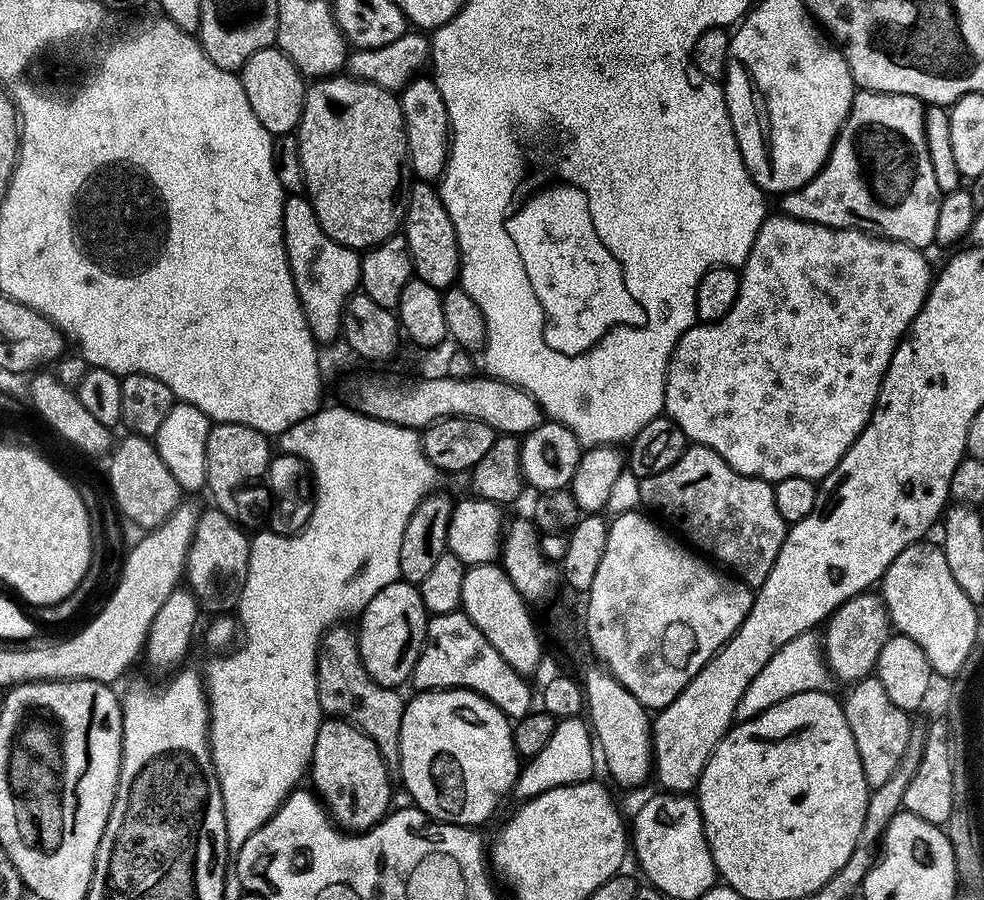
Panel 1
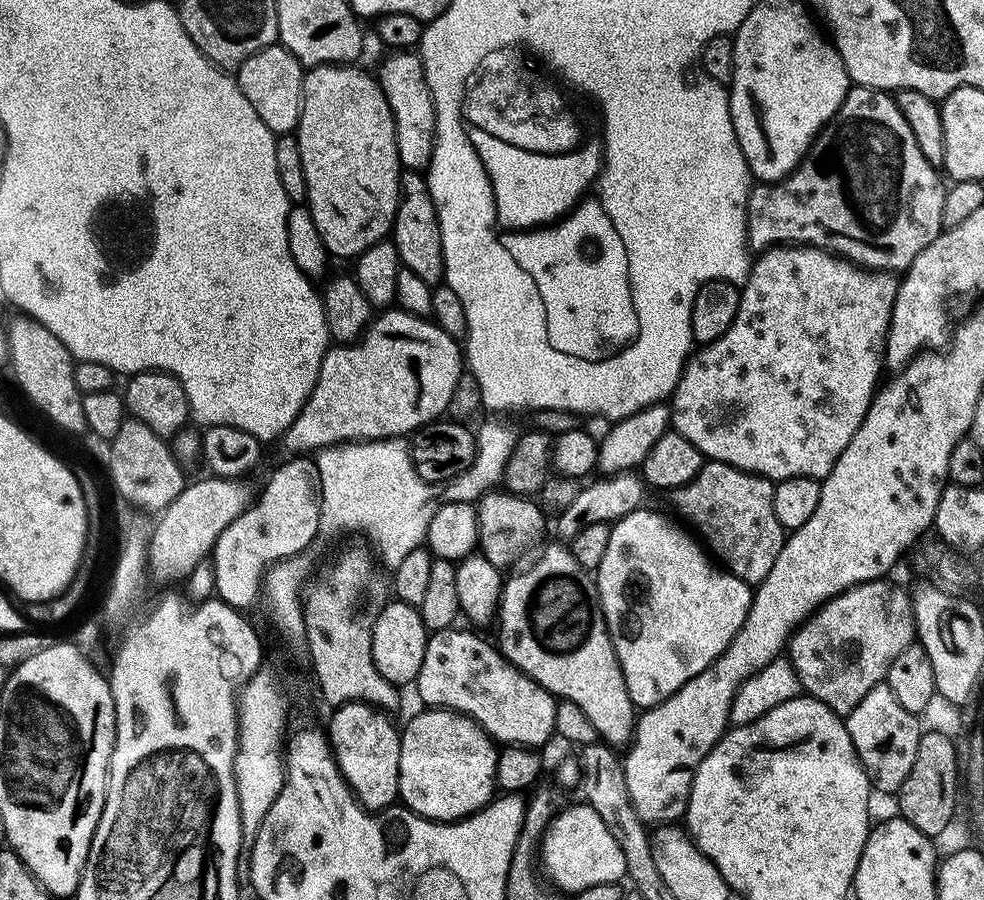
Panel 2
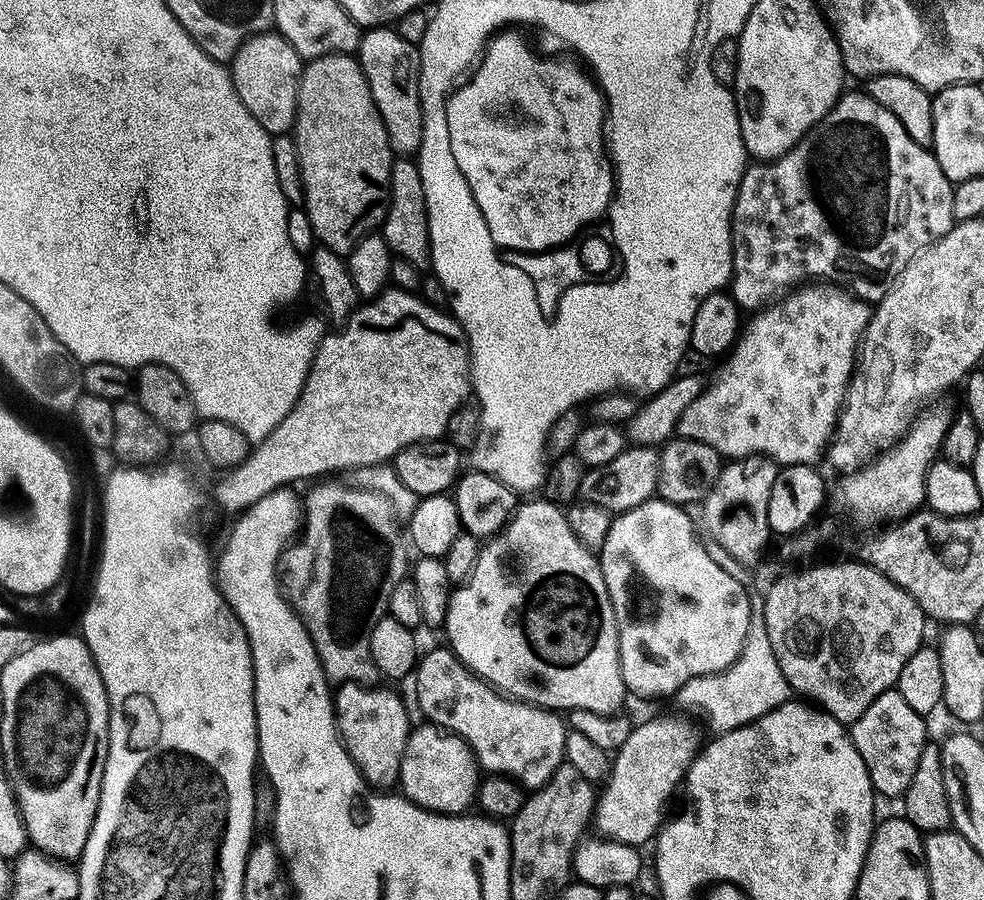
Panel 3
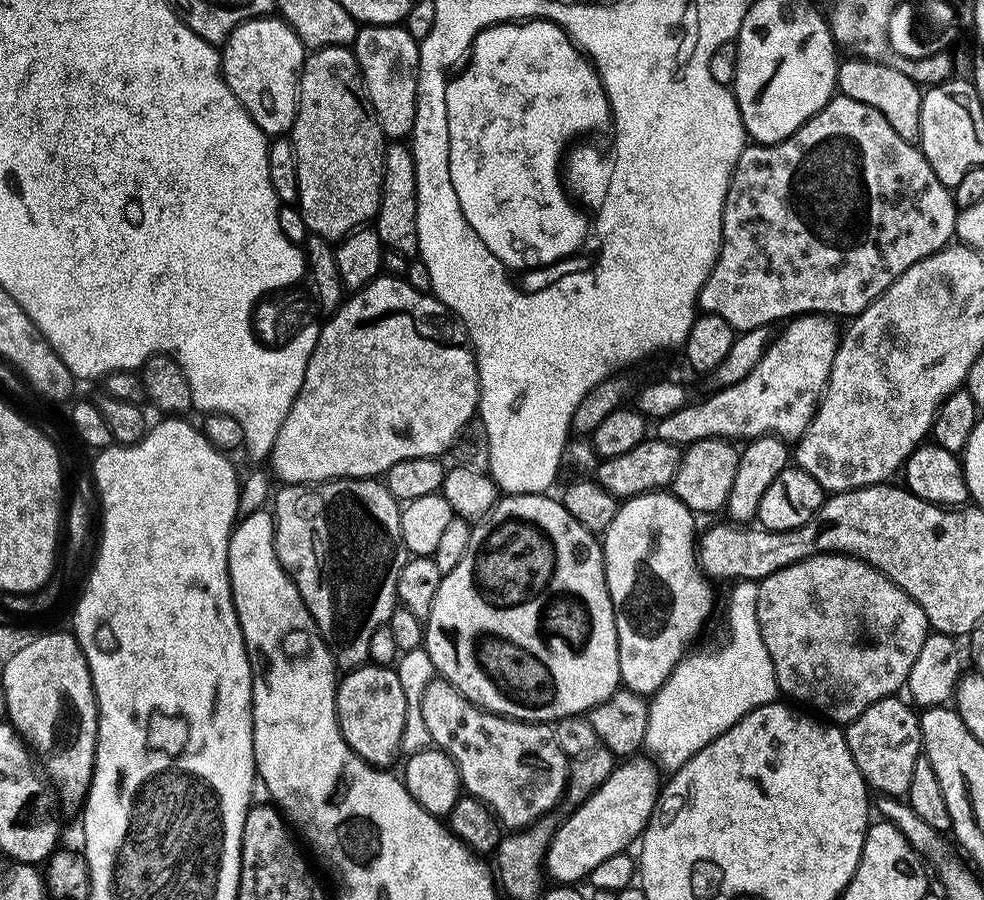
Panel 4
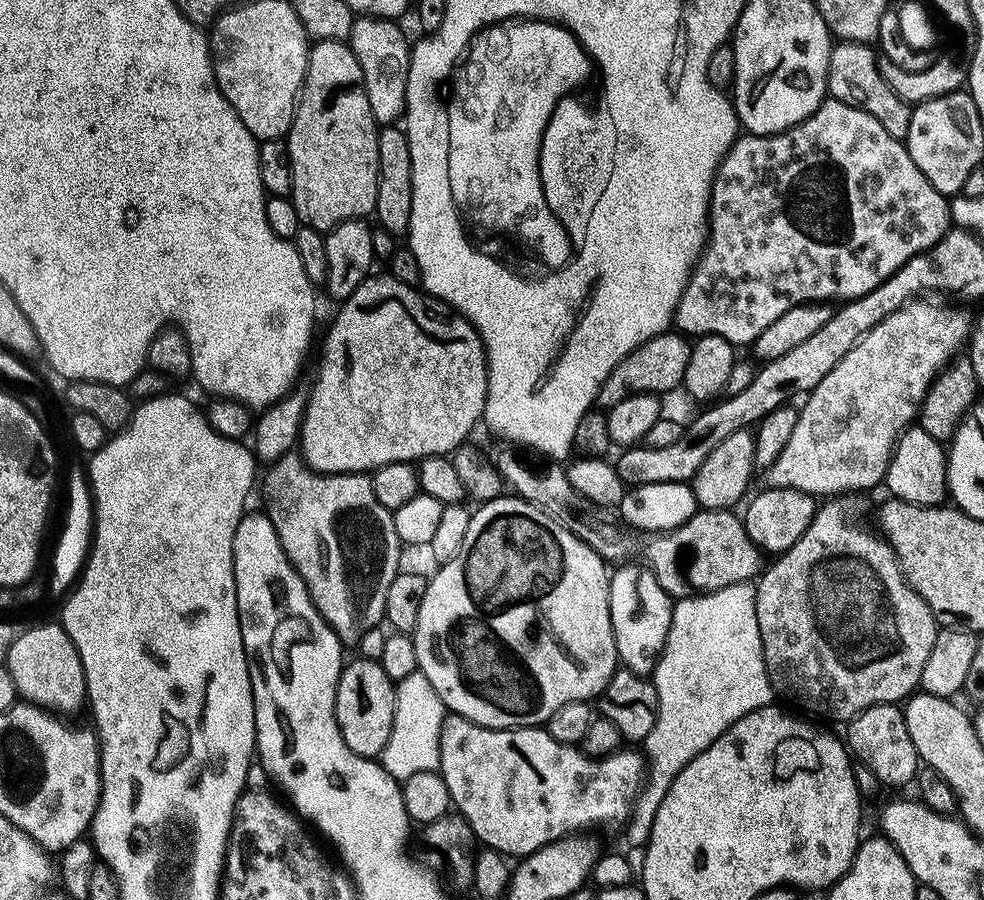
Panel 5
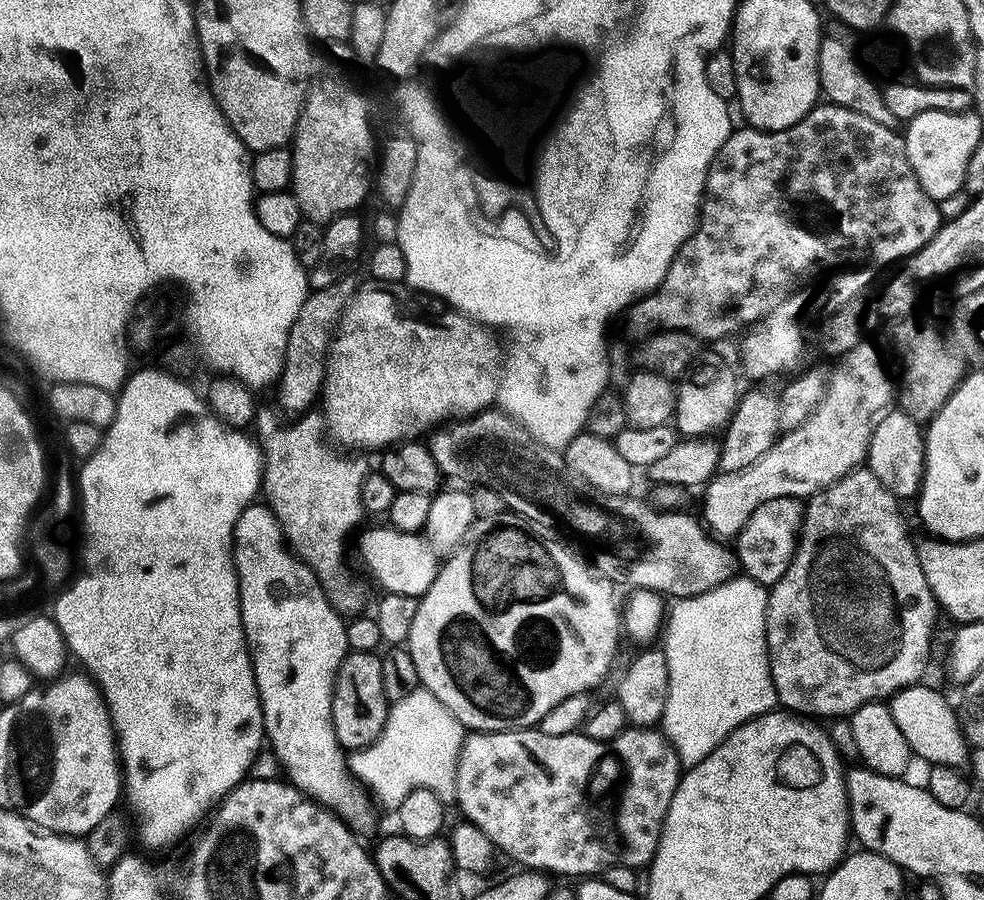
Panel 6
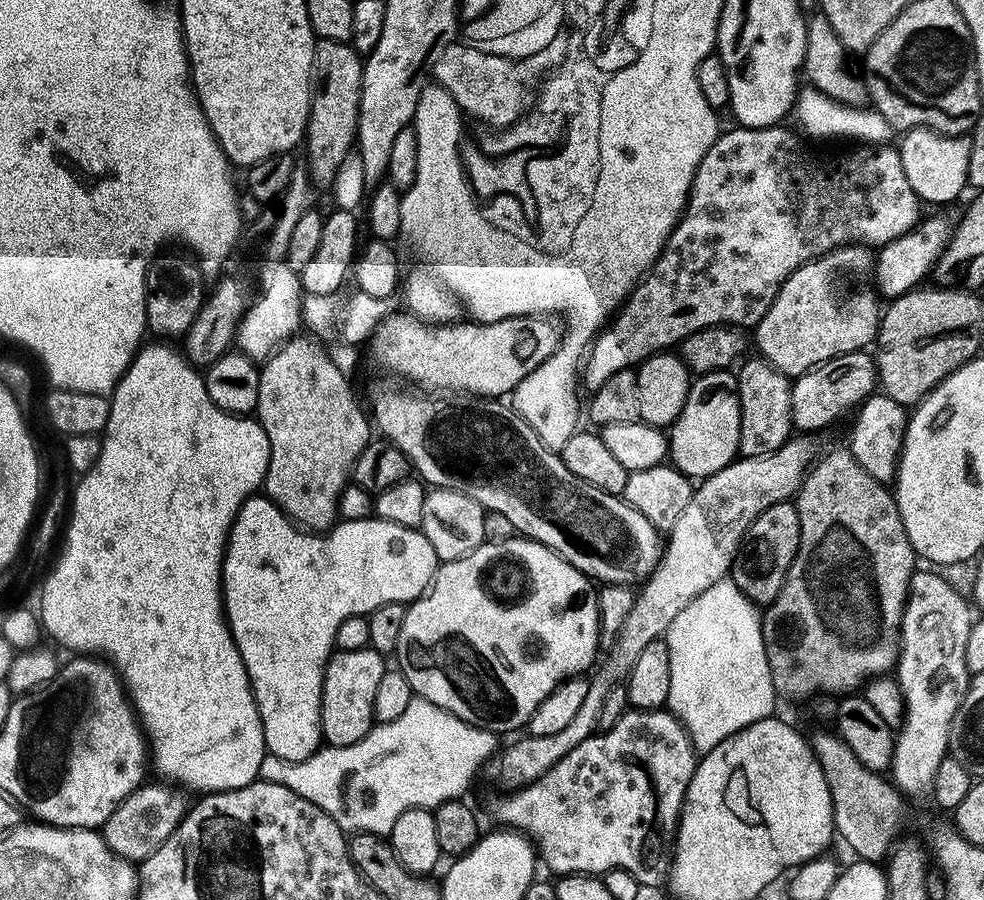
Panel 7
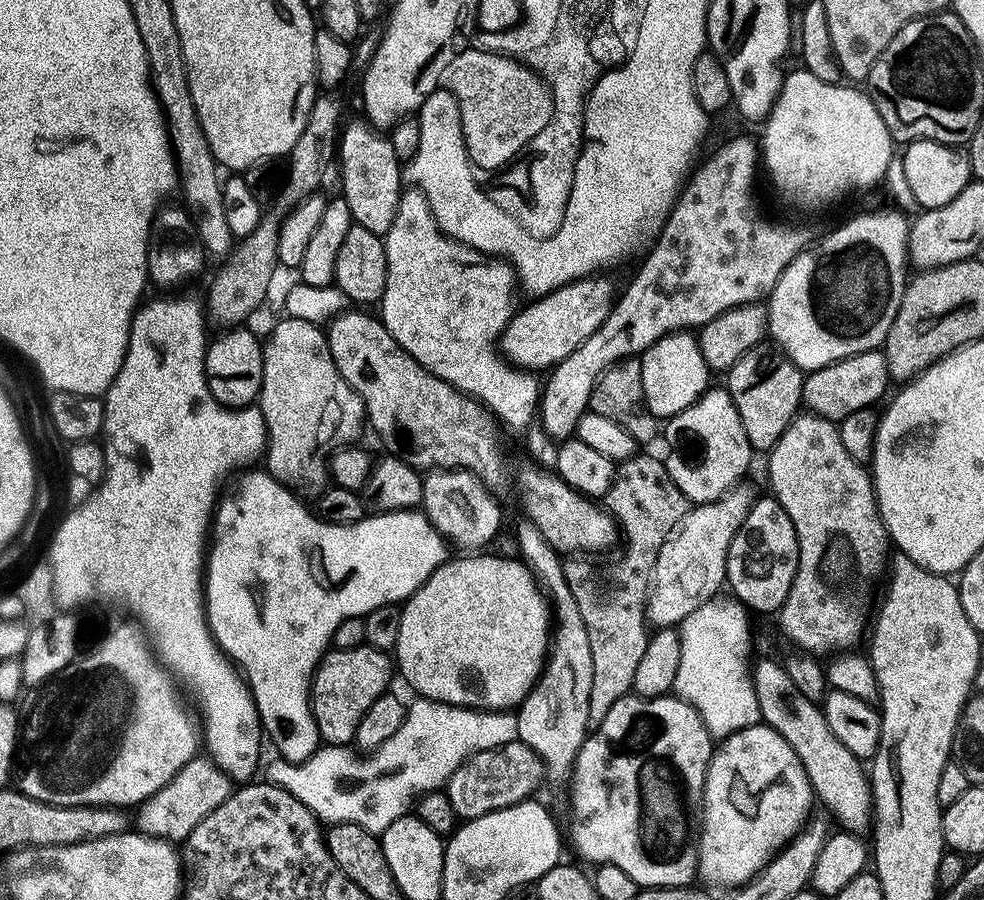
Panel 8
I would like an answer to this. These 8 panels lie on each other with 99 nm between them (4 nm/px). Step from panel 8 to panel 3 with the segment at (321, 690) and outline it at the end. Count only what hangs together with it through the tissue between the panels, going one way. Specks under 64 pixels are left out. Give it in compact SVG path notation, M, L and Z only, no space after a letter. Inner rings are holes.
M342 684L335 689L334 692L334 711L336 713L336 730L340 733L340 741L344 744L344 749L350 754L350 758L354 763L360 767L361 774L364 779L377 790L391 789L391 784L395 785L400 778L400 767L402 766L402 754L406 750L406 742L408 741L408 734L410 731L410 721L406 714L406 706L402 706L400 701L399 691L388 688L380 688L381 686L365 686L362 684Z

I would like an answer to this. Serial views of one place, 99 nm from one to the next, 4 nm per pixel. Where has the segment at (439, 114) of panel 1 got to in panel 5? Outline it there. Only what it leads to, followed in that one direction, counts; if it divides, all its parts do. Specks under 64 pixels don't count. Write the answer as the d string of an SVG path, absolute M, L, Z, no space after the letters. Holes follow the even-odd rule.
M361 15L352 21L350 43L364 75L364 89L370 102L370 110L374 114L377 125L392 126L403 117L406 109L406 86L408 85L408 62L410 59L410 40L404 37L404 32L395 19L384 19L381 16Z

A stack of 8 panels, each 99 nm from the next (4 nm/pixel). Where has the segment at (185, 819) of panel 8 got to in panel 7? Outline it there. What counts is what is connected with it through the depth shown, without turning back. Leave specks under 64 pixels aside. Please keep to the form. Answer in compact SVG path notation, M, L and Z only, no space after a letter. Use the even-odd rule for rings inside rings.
M148 782L135 788L100 827L101 836L110 850L133 864L154 854L154 850L158 850L158 846L162 846L162 842L174 834L190 807L189 801L184 801L185 793L179 787L155 783Z

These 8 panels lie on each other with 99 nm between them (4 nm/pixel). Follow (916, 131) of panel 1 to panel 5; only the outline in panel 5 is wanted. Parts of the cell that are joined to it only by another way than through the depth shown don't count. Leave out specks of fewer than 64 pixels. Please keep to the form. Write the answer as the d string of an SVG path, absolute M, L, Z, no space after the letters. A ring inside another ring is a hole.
M828 98L818 106L813 116L807 116L803 122L786 132L777 132L774 136L737 135L736 141L728 149L720 167L716 170L716 179L712 181L712 198L710 201L710 231L706 236L706 247L693 267L688 283L680 301L676 303L674 324L681 333L696 332L697 337L721 336L734 346L752 346L759 335L776 319L781 318L792 307L813 302L849 302L859 300L870 294L882 282L889 280L903 264L910 262L920 252L934 247L950 227L950 200L942 195L918 170L914 158L908 153L904 140L895 140L866 110L846 106L846 102Z

